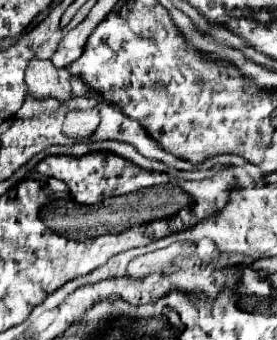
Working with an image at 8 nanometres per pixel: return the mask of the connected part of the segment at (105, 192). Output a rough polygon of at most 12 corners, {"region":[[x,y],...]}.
{"region":[[112,153],[52,155],[36,173],[94,205],[144,189],[150,171]]}

